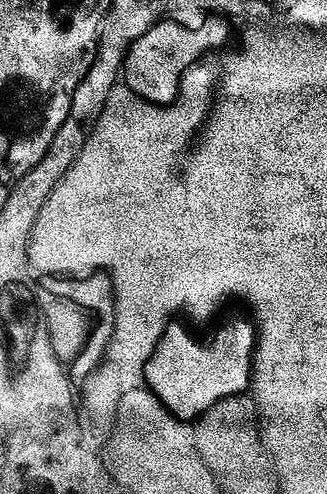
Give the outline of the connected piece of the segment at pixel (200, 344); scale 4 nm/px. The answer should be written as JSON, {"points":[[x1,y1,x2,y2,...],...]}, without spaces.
{"points":[[239,317,236,321,225,322,208,341,198,341,179,319,168,322,151,357,143,365,143,377,151,393,157,395,159,402,174,417,182,421,193,421,203,413,214,410,215,404,221,399,247,390,251,384,251,362,257,353,257,329,248,318,247,321]]}

